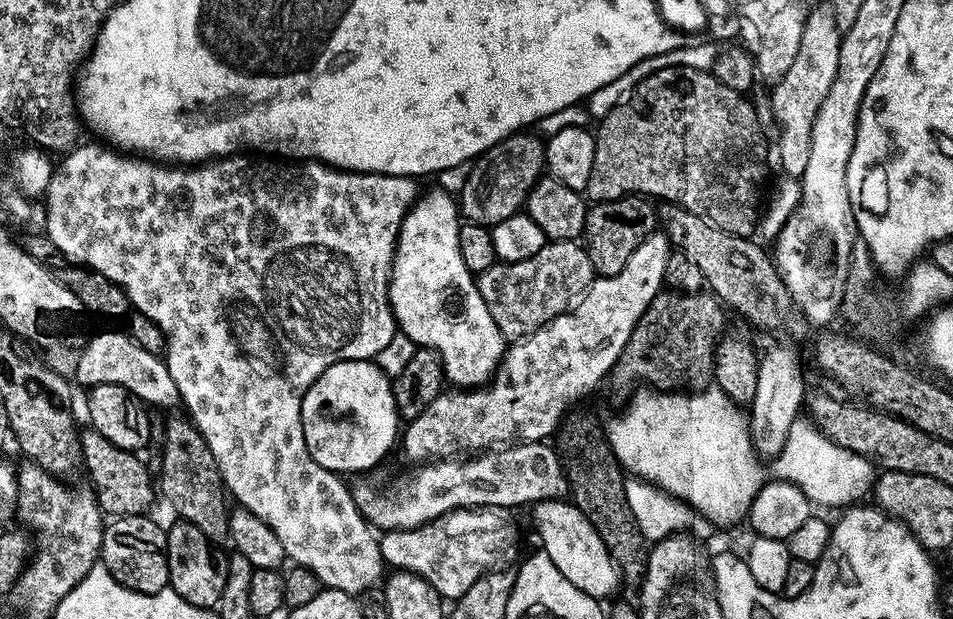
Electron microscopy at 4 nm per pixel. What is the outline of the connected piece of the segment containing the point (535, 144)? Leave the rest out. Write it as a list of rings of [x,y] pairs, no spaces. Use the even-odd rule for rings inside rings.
[[[528,130],[514,132],[476,157],[466,186],[458,193],[458,211],[467,223],[493,226],[527,205],[530,190],[546,172],[545,141],[530,133]]]

